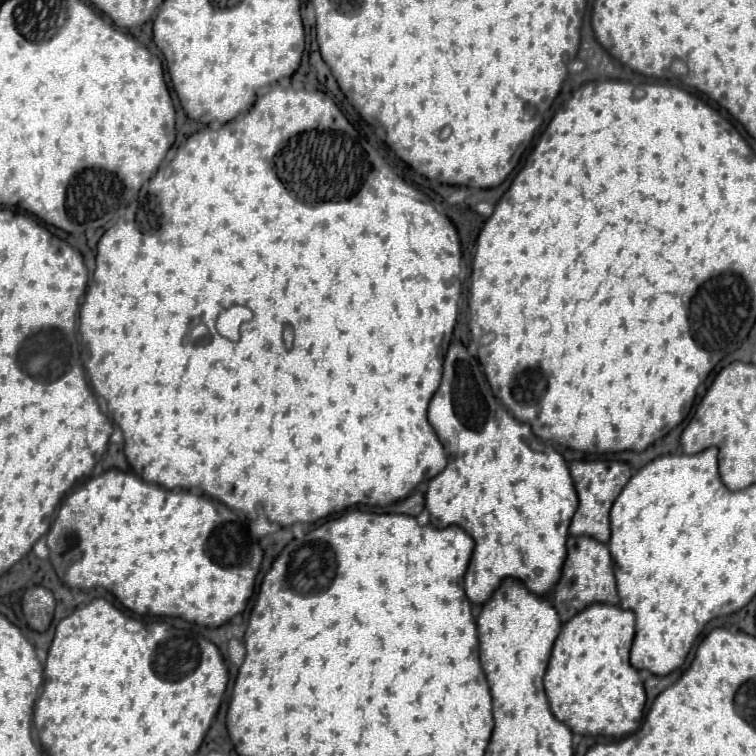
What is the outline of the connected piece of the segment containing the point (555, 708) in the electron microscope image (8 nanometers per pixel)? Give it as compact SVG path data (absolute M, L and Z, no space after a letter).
M590 604L562 626L544 674L544 690L554 716L574 734L622 738L640 728L646 692L628 660L632 640L634 612L614 604Z

